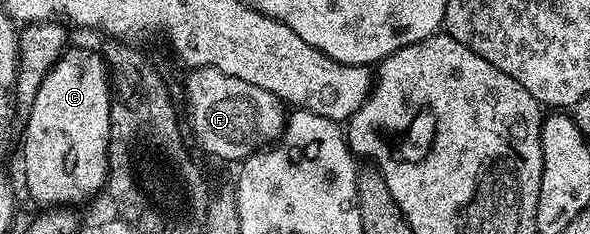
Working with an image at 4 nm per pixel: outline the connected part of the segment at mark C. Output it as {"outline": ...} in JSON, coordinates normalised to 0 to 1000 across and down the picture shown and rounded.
{"outline":[[[115,205],[97,256],[86,299],[76,321],[69,372],[63,389],[63,423],[56,423],[56,457],[42,491],[46,556],[39,568],[39,756],[46,769],[46,825],[61,859],[66,885],[103,885],[124,876],[129,850],[147,850],[161,821],[173,812],[181,786],[181,632],[185,628],[185,543],[188,538],[188,462],[192,376],[185,342],[185,286],[173,222],[154,209]]]}

